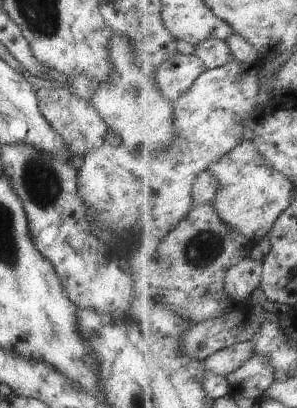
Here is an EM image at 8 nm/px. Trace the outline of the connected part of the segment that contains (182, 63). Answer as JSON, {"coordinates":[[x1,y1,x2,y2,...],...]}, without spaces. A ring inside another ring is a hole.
{"coordinates":[[178,53,159,68,156,74,157,85,167,99,176,102,194,86,206,70,206,65,198,55]]}

